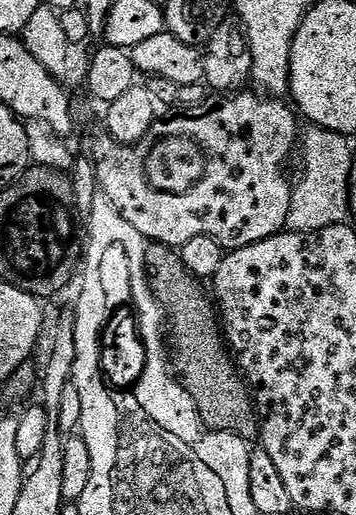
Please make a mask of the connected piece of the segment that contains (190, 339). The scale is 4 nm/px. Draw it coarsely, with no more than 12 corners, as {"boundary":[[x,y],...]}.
{"boundary":[[170,245],[144,270],[171,368],[205,429],[259,442],[262,421],[205,282]]}

